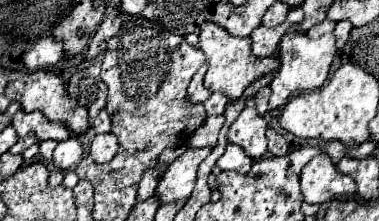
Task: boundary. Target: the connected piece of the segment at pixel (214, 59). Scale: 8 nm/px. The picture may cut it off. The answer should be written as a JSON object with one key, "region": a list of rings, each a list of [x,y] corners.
{"region":[[[202,23],[198,37],[200,37],[198,49],[206,55],[206,65],[208,65],[208,71],[204,75],[204,87],[208,91],[220,91],[232,101],[238,99],[254,79],[262,77],[264,73],[276,71],[280,65],[280,61],[274,57],[254,57],[250,51],[248,37],[246,39],[232,37],[224,27],[216,23]]]}

